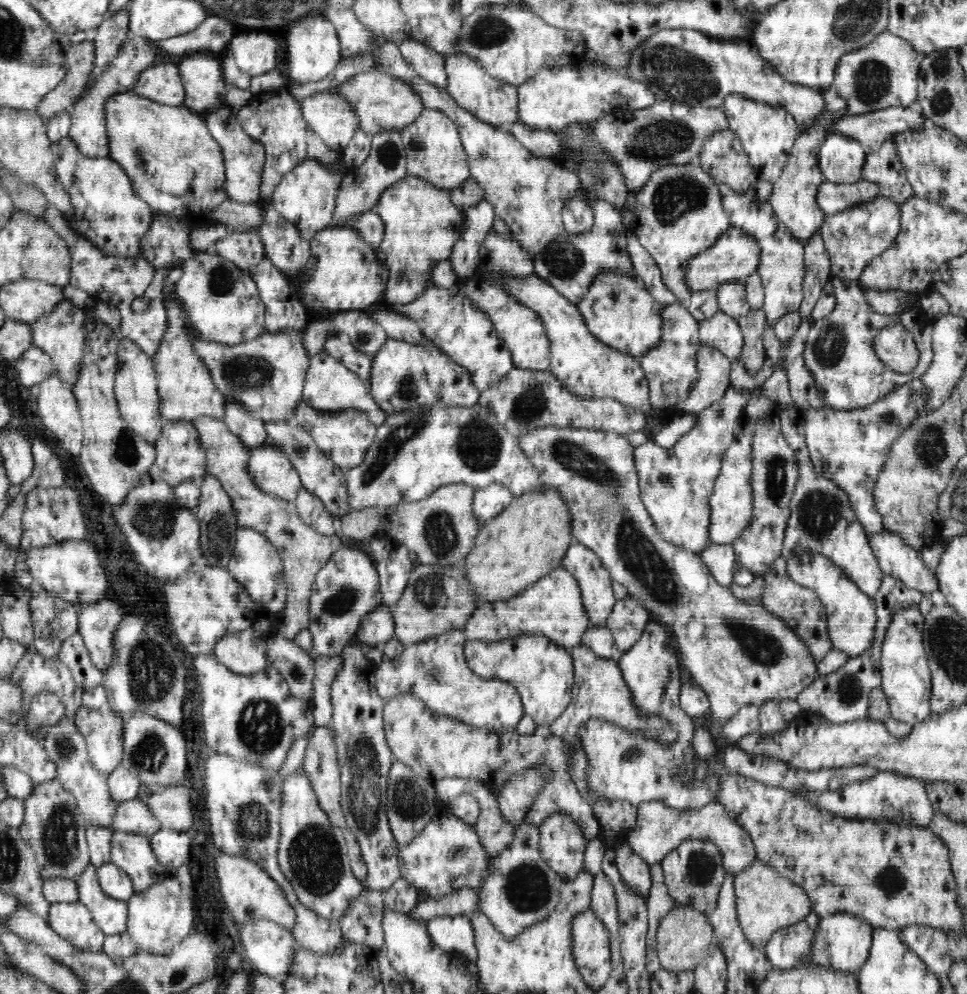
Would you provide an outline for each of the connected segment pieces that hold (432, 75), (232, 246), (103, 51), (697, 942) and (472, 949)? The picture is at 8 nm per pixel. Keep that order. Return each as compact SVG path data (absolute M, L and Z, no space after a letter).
M409 37L399 45L399 50L404 60L412 65L414 71L424 80L449 94L445 60L442 55Z
M256 230L230 232L215 244L217 254L222 259L232 262L237 268L246 272L266 258L262 237Z
M126 8L115 14L107 15L97 28L98 36L94 40L96 58L87 86L90 86L100 76L106 62L114 60L114 56L118 55L120 46L124 43L129 32L129 17L130 10Z
M676 905L660 921L657 930L655 946L661 969L673 972L694 972L696 966L702 963L702 960L707 956L712 943L713 929L706 914L690 906Z
M470 915L436 917L427 922L428 935L441 950L458 953L476 963L476 933Z

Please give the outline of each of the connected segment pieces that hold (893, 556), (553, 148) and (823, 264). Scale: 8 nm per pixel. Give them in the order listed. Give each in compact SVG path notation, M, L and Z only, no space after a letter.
M884 530L869 539L878 564L886 575L900 579L922 596L932 596L940 590L935 570L930 569L922 560L920 551L906 544L900 535Z
M520 121L510 124L506 131L534 156L550 157L552 154L558 154L558 150L560 150L560 141L552 131L530 128Z
M820 230L804 241L806 274L803 280L803 301L799 308L802 320L814 322L812 311L824 285L831 280L831 260L824 247Z

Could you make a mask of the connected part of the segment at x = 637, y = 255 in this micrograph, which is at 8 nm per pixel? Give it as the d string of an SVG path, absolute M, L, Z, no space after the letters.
M630 234L626 239L628 253L633 262L633 272L637 278L644 281L644 286L648 289L652 296L662 304L670 305L678 303L678 297L668 291L668 287L662 281L660 269L656 265L655 260L650 254L640 245L640 241Z

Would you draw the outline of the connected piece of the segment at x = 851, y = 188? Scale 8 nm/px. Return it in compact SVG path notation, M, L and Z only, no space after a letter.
M864 178L852 184L834 184L825 180L818 187L816 200L825 215L832 215L878 196L878 185Z

